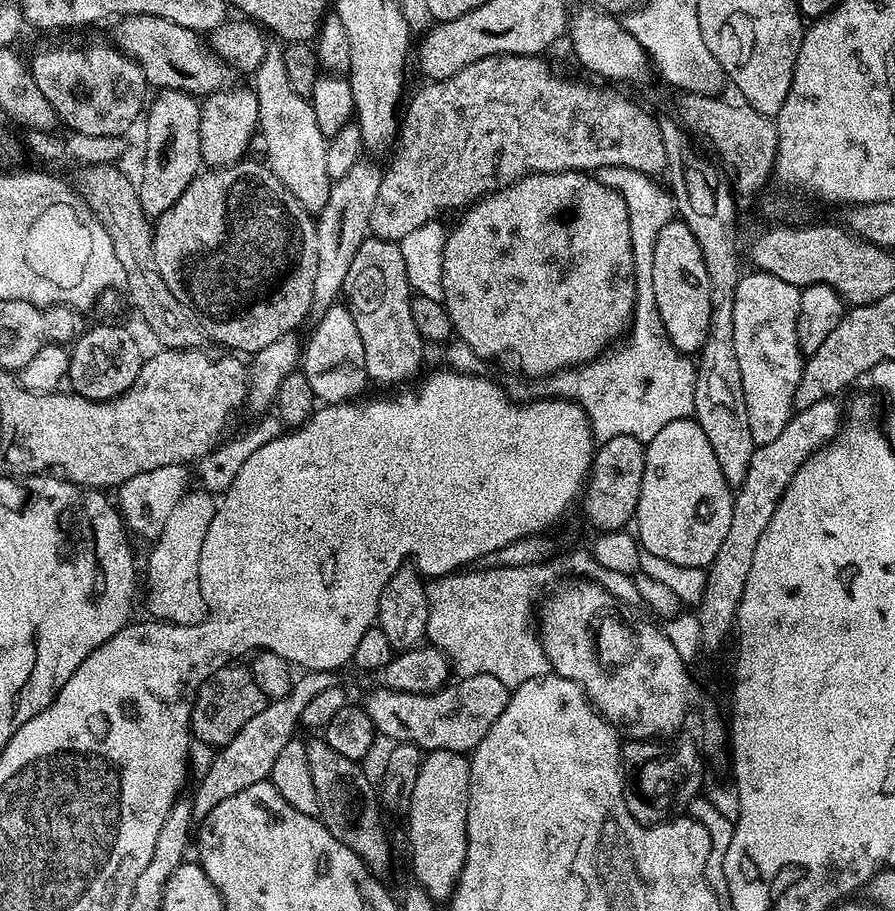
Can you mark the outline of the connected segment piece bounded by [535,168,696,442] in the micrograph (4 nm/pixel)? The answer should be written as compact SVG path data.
M628 168L599 169L598 179L612 191L620 193L628 208L628 225L632 235L632 266L636 279L636 301L632 311L630 327L626 335L615 346L597 356L596 359L574 368L563 368L552 376L535 381L541 397L561 398L579 404L580 409L588 416L593 437L603 442L610 438L629 436L645 442L652 440L662 426L670 426L670 422L687 420L694 413L694 386L696 385L696 369L687 364L685 357L676 351L668 340L662 326L662 314L658 314L658 306L654 302L654 242L658 238L658 230L666 226L674 212L671 195L663 187L658 188L656 182L641 172L631 172Z

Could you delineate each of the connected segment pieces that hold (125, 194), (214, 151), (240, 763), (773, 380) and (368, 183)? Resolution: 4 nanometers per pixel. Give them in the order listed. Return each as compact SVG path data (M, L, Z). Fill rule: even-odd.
M86 164L75 169L76 180L74 187L80 193L80 197L86 202L86 206L92 210L98 218L98 222L110 234L110 246L114 246L114 255L118 262L122 262L122 270L126 270L126 282L124 288L128 292L128 300L140 311L146 327L152 331L152 336L157 340L161 349L165 348L199 348L202 344L202 329L195 316L188 308L162 282L158 270L152 261L152 230L149 213L142 210L142 202L136 193L136 184L116 164Z
M225 86L209 92L200 105L200 159L205 165L222 168L245 159L248 143L258 132L258 98L251 87Z
M303 671L299 679L298 677L291 683L290 690L284 697L271 699L269 704L263 708L262 712L250 718L242 729L238 730L238 734L234 736L227 744L223 745L214 760L211 762L208 770L205 772L200 784L196 788L195 794L191 795L191 820L193 825L199 826L204 823L205 818L209 816L218 806L219 802L224 802L231 795L238 794L247 787L256 785L260 781L268 780L271 777L275 759L278 758L284 746L288 741L295 737L295 728L299 727L302 712L305 710L308 702L320 694L324 689L334 689L341 685L339 675L332 671Z
M755 270L741 275L734 294L734 354L738 354L738 370L742 370L742 390L746 398L746 414L750 418L750 434L759 446L774 442L794 415L794 394L804 373L805 357L798 346L798 302L800 289L765 272Z
M359 162L350 167L350 170L342 178L332 181L330 198L326 198L326 202L319 208L318 215L315 217L316 237L318 238L318 274L314 274L313 313L324 313L341 299L346 282L346 273L350 270L350 261L354 258L354 254L358 254L358 246L362 246L362 242L370 232L368 219L370 218L370 210L374 206L374 198L378 198L381 175L382 172L379 167L376 169L372 164Z

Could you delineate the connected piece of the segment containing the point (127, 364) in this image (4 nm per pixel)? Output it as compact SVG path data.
M100 324L97 328L89 327L80 333L70 348L70 366L67 383L71 391L78 396L91 400L112 400L128 392L138 378L142 355L136 340L124 328L116 324Z

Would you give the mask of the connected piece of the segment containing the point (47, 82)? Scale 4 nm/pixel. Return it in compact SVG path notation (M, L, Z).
M111 43L108 44L80 44L77 48L64 44L61 48L48 48L30 60L30 71L34 82L38 84L38 90L42 90L46 102L54 106L57 121L61 125L65 124L72 132L81 132L91 136L123 137L124 131L136 119L137 123L145 111L146 101L150 96L148 80L134 60L124 55Z

